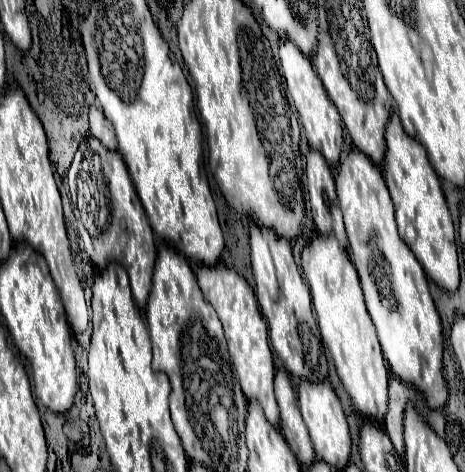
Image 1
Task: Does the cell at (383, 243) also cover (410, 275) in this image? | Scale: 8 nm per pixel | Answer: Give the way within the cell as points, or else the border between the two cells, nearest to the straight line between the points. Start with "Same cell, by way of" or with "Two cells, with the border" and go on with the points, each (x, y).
Same cell, by way of (398, 273), (406, 282)

